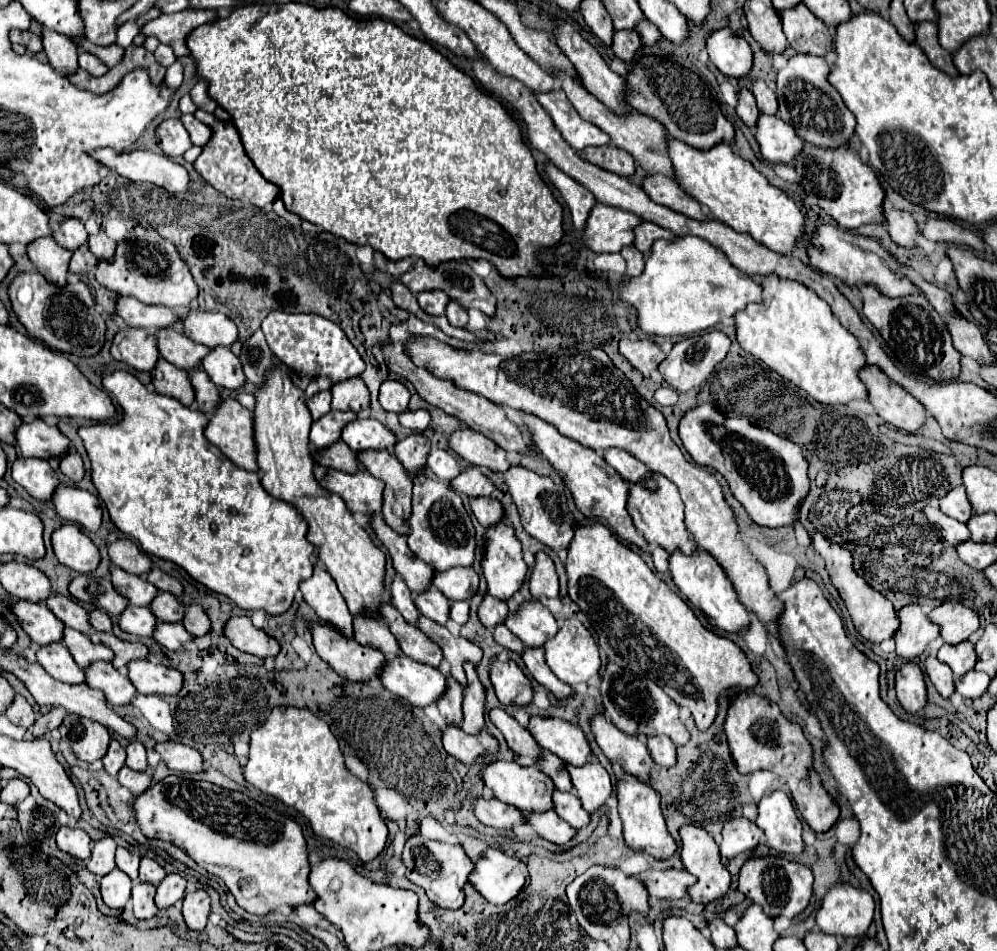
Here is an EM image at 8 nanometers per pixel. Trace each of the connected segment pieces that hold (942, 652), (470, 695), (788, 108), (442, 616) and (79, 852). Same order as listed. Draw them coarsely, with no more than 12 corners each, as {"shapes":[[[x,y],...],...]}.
{"shapes":[[[971,641],[943,645],[937,659],[953,669],[955,677],[975,667]],[[465,663],[463,725],[469,735],[485,729],[485,687]],[[823,57],[777,73],[779,117],[821,149],[845,147],[853,113]],[[435,587],[415,597],[427,619],[445,625],[451,601]],[[61,827],[57,847],[77,859],[91,855],[83,829]]]}

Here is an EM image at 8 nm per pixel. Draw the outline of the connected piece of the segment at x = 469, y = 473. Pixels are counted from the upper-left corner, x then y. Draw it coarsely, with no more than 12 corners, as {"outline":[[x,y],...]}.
{"outline":[[461,469],[451,481],[457,493],[495,497],[493,481],[479,469]]}

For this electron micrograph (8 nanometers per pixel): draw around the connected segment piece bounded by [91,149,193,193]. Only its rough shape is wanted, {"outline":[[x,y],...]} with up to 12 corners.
{"outline":[[91,151],[131,181],[193,193],[185,167],[151,151]]}

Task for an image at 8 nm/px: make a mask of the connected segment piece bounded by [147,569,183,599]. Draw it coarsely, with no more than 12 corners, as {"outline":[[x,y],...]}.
{"outline":[[151,569],[147,581],[159,591],[183,595],[183,585],[161,569]]}

